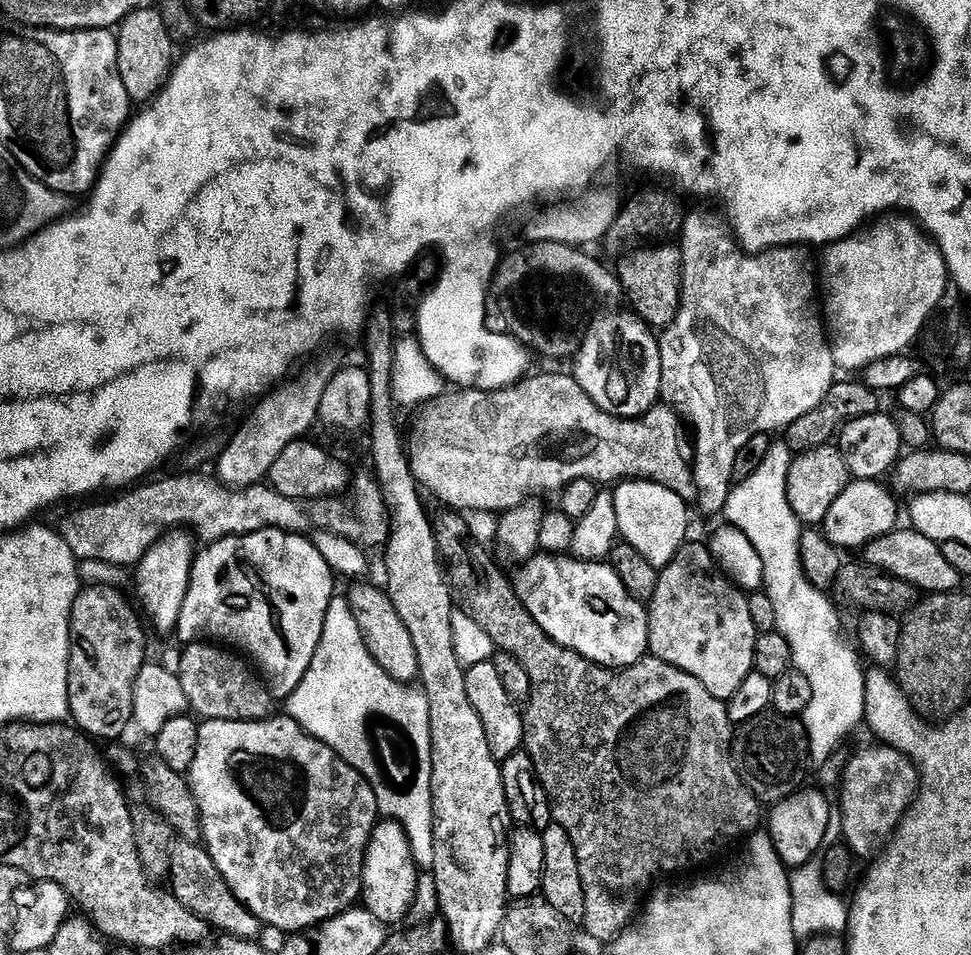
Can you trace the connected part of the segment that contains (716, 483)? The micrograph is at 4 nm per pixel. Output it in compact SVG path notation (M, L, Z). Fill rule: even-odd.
M692 211L684 217L684 227L680 229L678 237L678 247L680 250L680 304L677 306L676 316L673 317L672 323L658 336L662 366L660 395L663 403L684 420L688 419L692 423L693 430L696 431L696 460L694 456L694 463L691 465L694 500L700 503L700 508L706 515L712 516L715 512L716 515L723 513L728 501L729 491L733 487L734 458L738 450L742 450L742 446L746 446L750 438L779 433L794 422L798 422L802 414L814 410L814 406L818 406L818 402L822 402L822 398L832 389L838 376L838 369L832 357L832 345L826 325L818 311L818 276L814 271L814 260L808 257L807 247L772 247L767 251L749 254L740 247L731 227L725 221L723 224L712 212Z

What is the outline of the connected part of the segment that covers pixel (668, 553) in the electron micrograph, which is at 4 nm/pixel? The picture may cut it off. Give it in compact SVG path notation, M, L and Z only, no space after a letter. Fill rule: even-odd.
M649 480L617 483L614 488L614 510L618 514L619 539L634 546L634 550L638 550L650 566L658 570L665 568L689 539L688 503L674 490L666 490L666 486L658 486Z

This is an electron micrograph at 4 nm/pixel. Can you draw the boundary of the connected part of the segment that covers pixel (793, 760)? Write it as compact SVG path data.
M771 710L761 716L750 718L745 724L735 729L732 738L732 766L740 775L740 780L765 805L773 806L786 799L801 787L800 779L804 776L804 763L809 763L808 731L804 729L803 719L794 716L783 716Z

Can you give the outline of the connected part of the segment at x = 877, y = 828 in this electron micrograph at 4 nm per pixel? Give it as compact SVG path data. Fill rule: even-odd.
M875 747L864 748L856 757L853 755L849 759L844 770L843 779L838 785L838 793L840 792L840 828L844 831L842 840L843 843L847 844L853 857L856 858L868 855L868 857L871 857L889 839L901 817L908 811L908 807L912 804L918 791L916 765L911 763L908 757L903 756L897 748Z

